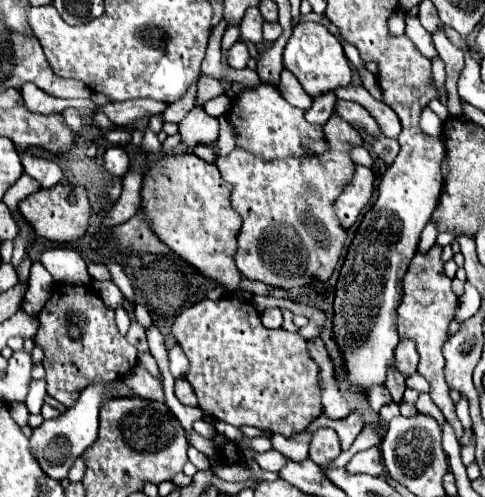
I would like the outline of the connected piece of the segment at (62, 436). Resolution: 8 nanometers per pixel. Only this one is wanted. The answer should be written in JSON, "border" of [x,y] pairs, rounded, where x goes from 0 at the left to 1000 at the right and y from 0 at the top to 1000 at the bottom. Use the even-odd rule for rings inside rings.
{"border":[[[198,771],[177,779],[165,799],[157,803],[153,819],[136,823],[132,831],[124,831],[115,843],[91,847],[82,859],[70,863],[62,895],[66,895],[66,911],[74,915],[74,924],[82,928],[82,940],[115,968],[136,964],[136,952],[144,944],[144,936],[153,932],[153,924],[161,915],[169,915],[194,887],[202,875],[202,835],[206,835],[206,819],[214,807],[231,803],[231,799],[247,799],[247,795],[231,795],[223,787],[219,771]]]}

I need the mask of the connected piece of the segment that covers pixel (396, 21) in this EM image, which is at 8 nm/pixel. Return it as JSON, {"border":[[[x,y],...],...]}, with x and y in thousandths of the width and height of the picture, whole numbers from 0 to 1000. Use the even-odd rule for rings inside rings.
{"border":[[[829,18],[812,22],[800,38],[800,58],[804,58],[804,70],[827,72],[835,66],[835,30]]]}

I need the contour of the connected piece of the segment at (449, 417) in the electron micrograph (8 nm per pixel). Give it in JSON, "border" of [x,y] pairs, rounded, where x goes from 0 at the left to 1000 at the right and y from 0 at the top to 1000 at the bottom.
{"border":[[[907,493],[887,497],[878,509],[862,505],[849,517],[845,537],[833,553],[829,581],[833,581],[833,590],[829,590],[829,610],[821,618],[821,670],[825,670],[825,678],[849,682],[858,690],[862,710],[866,710],[862,751],[887,771],[891,807],[915,831],[920,847],[936,863],[940,883],[948,887],[957,875],[957,863],[940,839],[940,827],[936,827],[936,811],[928,803],[928,779],[915,767],[915,718],[911,718],[911,694],[924,686],[924,654],[932,650],[932,642],[940,634],[944,598],[932,586],[932,561],[920,557],[920,549],[915,549],[915,521],[911,521]]]}

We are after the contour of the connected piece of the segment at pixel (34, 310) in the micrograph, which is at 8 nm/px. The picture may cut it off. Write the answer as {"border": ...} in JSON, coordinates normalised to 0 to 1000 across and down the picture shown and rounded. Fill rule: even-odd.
{"border":[[[70,525],[66,541],[62,541],[62,553],[66,553],[66,569],[49,594],[49,606],[45,606],[45,626],[74,638],[91,610],[99,606],[103,590],[107,590],[107,573],[111,573],[111,561],[107,553],[91,541],[91,533],[82,525]]]}

